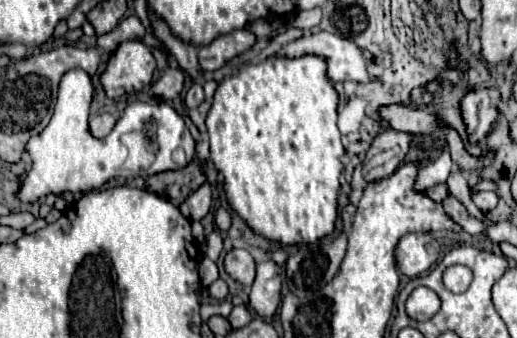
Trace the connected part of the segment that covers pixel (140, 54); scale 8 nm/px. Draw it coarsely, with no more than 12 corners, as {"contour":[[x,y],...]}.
{"contour":[[139,41],[111,55],[101,85],[107,97],[151,83],[155,59]]}

